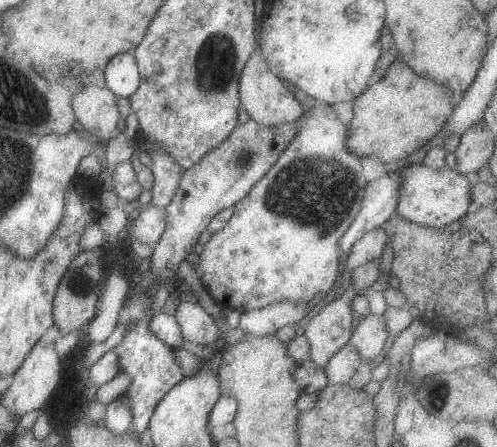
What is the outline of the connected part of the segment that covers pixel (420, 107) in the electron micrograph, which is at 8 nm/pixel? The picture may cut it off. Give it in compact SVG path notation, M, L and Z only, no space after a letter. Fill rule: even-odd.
M393 62L384 78L374 79L354 100L354 118L347 130L347 150L360 159L377 157L383 164L404 160L443 128L456 100L448 88L418 77L405 63Z

